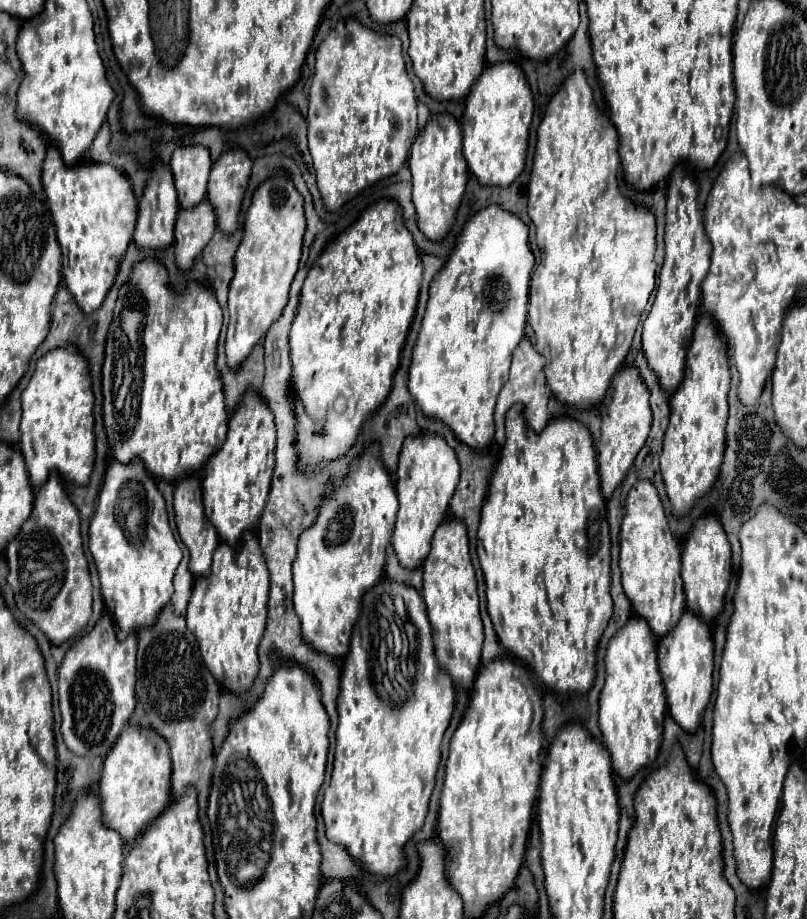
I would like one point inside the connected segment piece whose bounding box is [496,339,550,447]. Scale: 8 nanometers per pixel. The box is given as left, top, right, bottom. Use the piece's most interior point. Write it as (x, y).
(526, 386)

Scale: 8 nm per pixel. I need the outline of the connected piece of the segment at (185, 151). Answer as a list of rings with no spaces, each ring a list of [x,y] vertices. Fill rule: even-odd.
[[[178,147],[174,151],[170,169],[182,209],[194,209],[206,199],[206,181],[210,167],[212,161],[206,147]]]

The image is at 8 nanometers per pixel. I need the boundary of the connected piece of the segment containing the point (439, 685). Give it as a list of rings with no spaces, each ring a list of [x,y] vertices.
[[[384,579],[380,585],[376,585],[372,589],[372,593],[378,595],[366,595],[364,597],[364,609],[360,619],[354,625],[352,631],[352,645],[350,645],[350,653],[342,663],[342,691],[338,697],[338,729],[336,729],[336,753],[334,753],[334,771],[332,771],[332,781],[330,787],[324,793],[324,801],[322,801],[322,817],[324,817],[324,825],[326,825],[326,837],[334,839],[336,843],[344,845],[346,851],[350,853],[352,859],[356,859],[368,873],[376,875],[378,879],[386,879],[394,873],[398,873],[400,869],[406,867],[406,853],[404,853],[404,845],[406,841],[420,831],[426,813],[428,813],[428,803],[432,797],[432,789],[434,789],[434,775],[440,763],[440,745],[442,745],[442,737],[450,725],[452,719],[452,711],[454,711],[454,685],[450,683],[450,679],[446,679],[446,675],[442,675],[442,671],[438,671],[438,663],[434,659],[434,645],[432,645],[432,627],[426,615],[426,603],[420,595],[420,591],[410,589],[404,583],[394,583]]]

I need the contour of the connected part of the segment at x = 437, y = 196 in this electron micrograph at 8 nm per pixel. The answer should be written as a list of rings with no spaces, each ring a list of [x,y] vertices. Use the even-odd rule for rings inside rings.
[[[436,115],[432,117],[432,121],[438,123],[440,129],[420,131],[418,139],[414,141],[408,165],[414,185],[412,203],[416,207],[416,223],[430,241],[442,241],[448,235],[452,223],[456,221],[456,213],[468,181],[468,165],[462,155],[460,123],[452,115]]]

